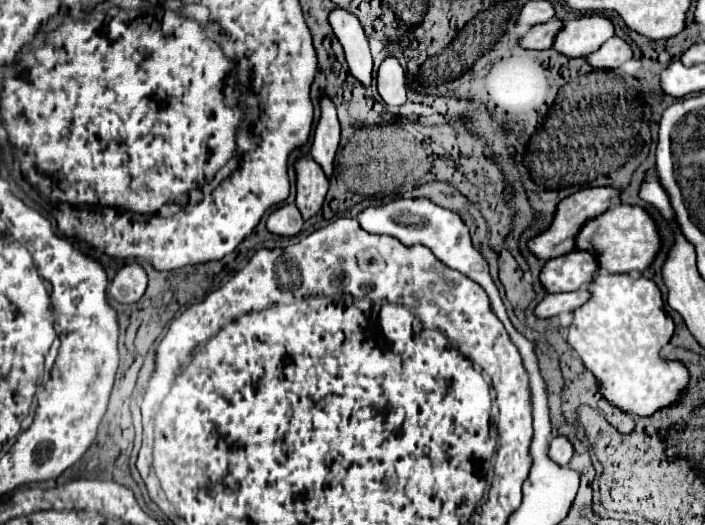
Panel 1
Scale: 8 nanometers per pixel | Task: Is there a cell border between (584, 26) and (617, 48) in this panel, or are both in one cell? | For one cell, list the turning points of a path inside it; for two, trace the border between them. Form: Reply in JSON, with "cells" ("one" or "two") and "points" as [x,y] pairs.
{"cells":"two","points":[[587,59],[589,55],[592,55],[595,51],[598,51],[609,39],[611,39],[611,37],[615,36]]}

